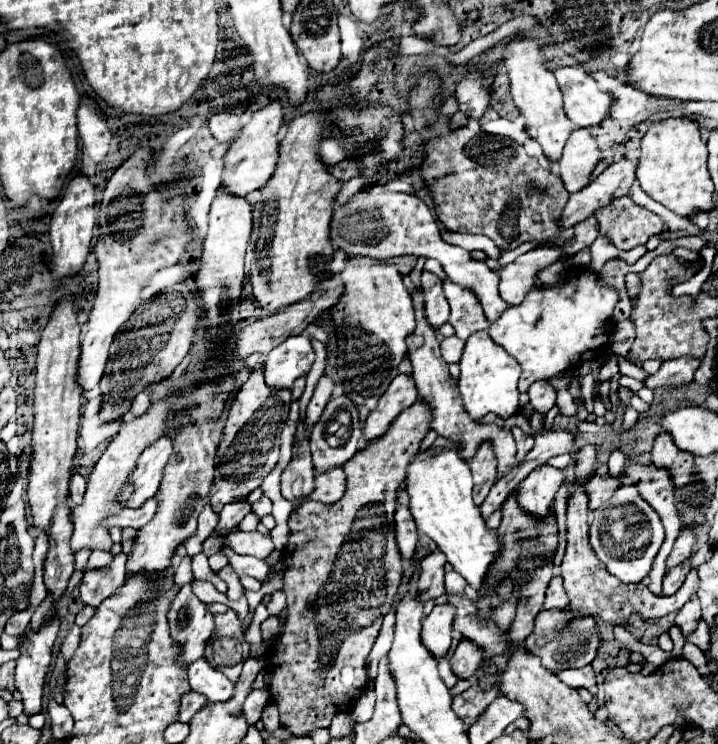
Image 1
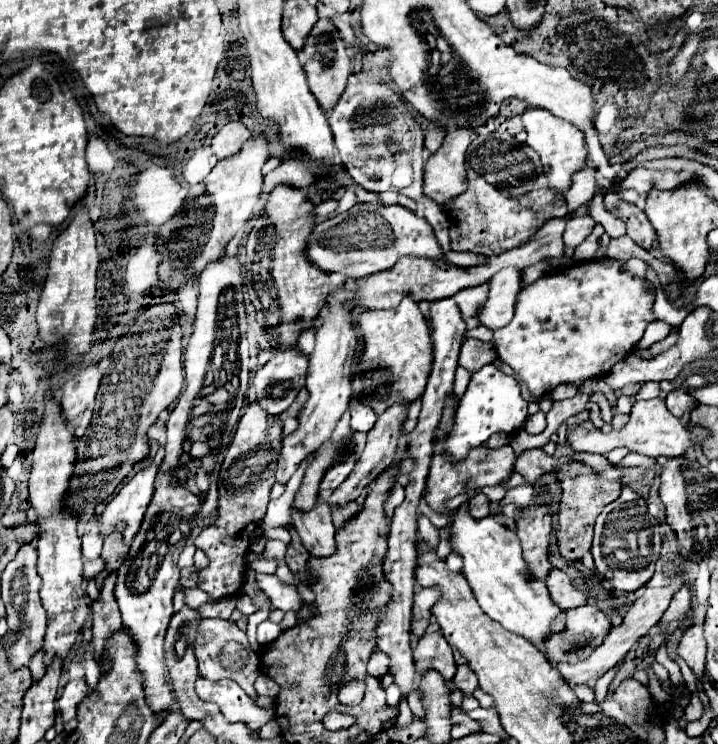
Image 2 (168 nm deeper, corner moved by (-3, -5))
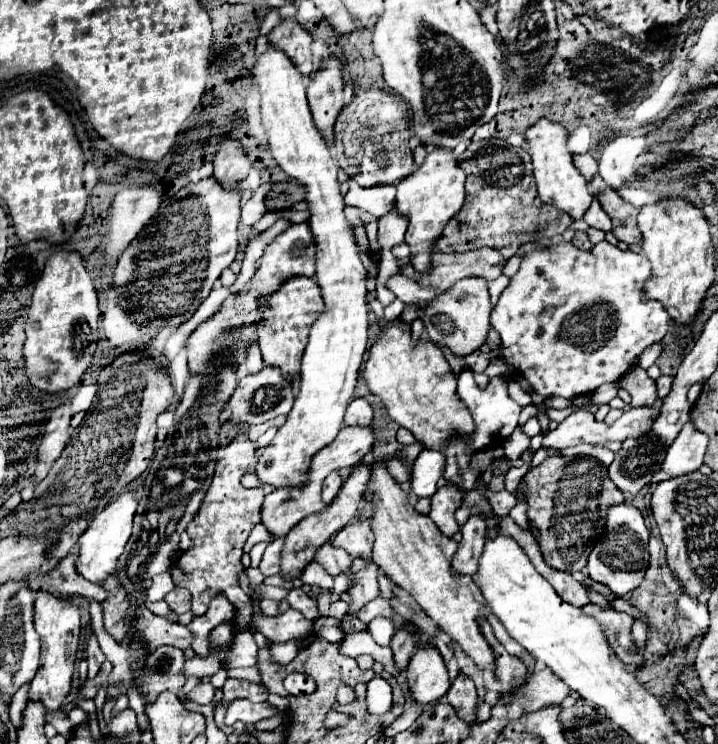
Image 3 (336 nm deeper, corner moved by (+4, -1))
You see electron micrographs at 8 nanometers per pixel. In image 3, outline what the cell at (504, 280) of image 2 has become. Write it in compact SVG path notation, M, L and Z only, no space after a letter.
M398 272L386 280L386 288L394 292L398 300L402 300L408 306L418 306L424 312L420 314L424 328L434 344L444 344L452 350L456 356L468 356L470 352L478 350L488 336L488 326L490 326L490 296L488 296L488 286L484 278L464 278L446 292L438 292L436 288L422 286L420 276L414 274L404 274Z

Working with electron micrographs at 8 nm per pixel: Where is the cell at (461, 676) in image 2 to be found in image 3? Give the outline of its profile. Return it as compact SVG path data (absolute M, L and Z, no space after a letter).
M458 676L452 684L452 688L446 694L448 702L452 704L452 708L456 710L458 716L462 716L462 720L466 720L470 726L476 724L476 704L478 704L478 694L476 694L476 686L470 678L466 676Z

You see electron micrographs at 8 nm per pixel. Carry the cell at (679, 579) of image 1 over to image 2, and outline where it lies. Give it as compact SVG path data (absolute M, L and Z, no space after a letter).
M675 576L673 578L673 582L669 584L669 586L665 586L665 588L647 588L645 590L645 594L637 600L637 604L633 604L629 610L627 610L627 614L625 614L625 618L623 618L623 624L619 626L619 628L613 628L611 632L609 632L609 636L603 640L603 644L587 658L587 660L583 660L583 662L579 662L579 664L575 664L575 666L569 666L569 664L553 664L553 661L549 660L552 665L559 668L559 672L561 672L561 676L565 678L565 680L571 680L571 682L575 682L575 684L587 684L589 688L593 688L595 686L595 682L597 682L597 678L599 676L603 676L607 670L611 670L611 668L615 668L615 664L619 664L623 658L625 658L625 654L631 650L631 646L641 638L641 636L645 636L657 622L659 622L659 618L663 616L663 612L667 610L667 606L669 606L669 602L671 602L671 598L673 598L673 594L677 592L681 588L681 578L679 576Z

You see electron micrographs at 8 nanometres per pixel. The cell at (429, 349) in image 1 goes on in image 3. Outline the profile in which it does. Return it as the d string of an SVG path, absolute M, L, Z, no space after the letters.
M450 484L440 488L432 496L432 508L430 508L428 516L438 526L438 530L448 538L452 538L460 530L460 526L454 518L454 512L460 508L460 504L462 504L462 490L454 488Z

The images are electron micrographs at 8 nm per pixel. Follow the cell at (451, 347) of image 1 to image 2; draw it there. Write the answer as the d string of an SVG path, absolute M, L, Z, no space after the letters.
M469 338L461 344L459 352L459 366L463 366L469 372L477 372L483 364L495 362L497 352L491 342L481 342L475 338Z

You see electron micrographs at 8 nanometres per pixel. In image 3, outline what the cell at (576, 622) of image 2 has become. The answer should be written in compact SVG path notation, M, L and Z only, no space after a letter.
M586 604L584 612L592 614L606 628L606 636L608 636L610 646L616 650L616 654L626 664L640 668L646 662L642 652L638 652L638 656L632 656L636 652L636 646L634 646L632 636L630 636L630 628L634 624L632 616L628 616L624 612L616 612L612 606L602 608L598 604Z

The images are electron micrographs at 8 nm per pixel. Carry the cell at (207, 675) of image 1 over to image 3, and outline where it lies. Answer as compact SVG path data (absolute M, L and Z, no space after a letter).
M234 700L234 702L228 706L224 724L226 724L226 726L232 726L234 722L256 724L258 720L272 718L276 712L278 712L276 706L272 706L270 702L254 704L254 702L250 702L250 700Z

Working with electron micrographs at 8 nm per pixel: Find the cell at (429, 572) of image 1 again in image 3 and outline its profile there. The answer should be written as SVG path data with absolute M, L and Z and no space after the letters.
M398 630L390 642L390 648L392 648L392 654L394 654L394 664L396 668L402 672L406 670L406 664L410 662L410 656L414 654L416 650L416 644L414 644L414 638L410 632L402 632Z

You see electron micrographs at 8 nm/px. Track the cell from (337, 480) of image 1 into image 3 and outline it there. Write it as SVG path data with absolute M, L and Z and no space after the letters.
M354 518L342 532L338 532L332 540L336 548L344 548L348 554L356 558L370 558L372 556L372 544L374 534L370 530L370 524L366 520Z

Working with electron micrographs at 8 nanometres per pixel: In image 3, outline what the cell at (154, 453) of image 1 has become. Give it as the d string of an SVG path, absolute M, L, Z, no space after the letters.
M124 492L112 504L108 504L88 526L88 530L78 540L78 560L76 572L94 584L102 584L114 574L118 556L122 556L124 546L132 534L132 518L136 514L136 494Z

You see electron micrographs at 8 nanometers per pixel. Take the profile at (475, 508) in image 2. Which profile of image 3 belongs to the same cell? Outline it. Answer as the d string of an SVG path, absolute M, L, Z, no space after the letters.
M472 514L462 526L462 542L452 558L452 572L474 576L478 572L478 556L486 542L486 522L482 516Z

